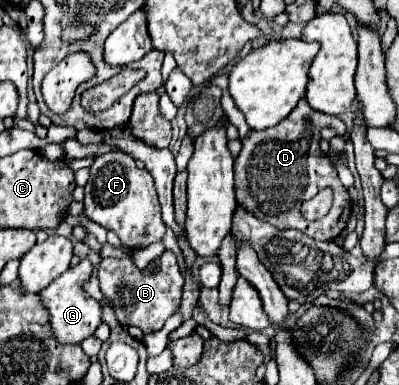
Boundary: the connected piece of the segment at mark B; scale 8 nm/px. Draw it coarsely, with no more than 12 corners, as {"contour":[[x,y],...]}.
{"contour":[[165,250],[157,272],[101,260],[101,292],[121,326],[155,332],[177,310],[183,274]]}

